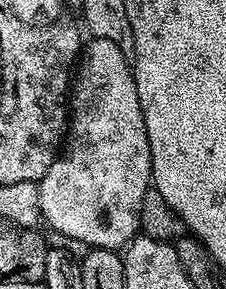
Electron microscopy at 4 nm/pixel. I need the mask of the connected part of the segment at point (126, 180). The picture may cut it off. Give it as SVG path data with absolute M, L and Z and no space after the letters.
M94 36L86 39L71 80L71 95L67 104L71 109L67 143L45 177L39 181L44 223L49 223L59 235L70 236L89 248L124 249L138 235L143 198L151 186L153 174L147 126L143 122L131 60L126 52L119 50L115 42L107 42L107 38Z

